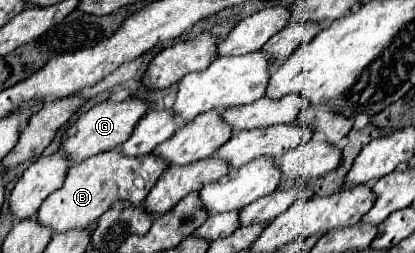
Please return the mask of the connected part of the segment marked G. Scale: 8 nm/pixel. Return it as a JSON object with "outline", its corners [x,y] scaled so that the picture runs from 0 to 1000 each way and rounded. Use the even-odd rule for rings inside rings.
{"outline":[[[306,387],[292,403],[243,403],[234,419],[224,419],[219,435],[210,435],[205,451],[195,451],[195,466],[161,506],[157,538],[152,538],[152,601],[161,609],[161,625],[171,625],[171,640],[195,640],[205,632],[205,617],[214,625],[219,609],[239,609],[253,593],[267,593],[277,577],[292,577],[292,561],[301,561],[316,530],[320,506],[330,498],[330,482],[340,474],[340,458],[364,427],[364,403],[335,395],[335,387]]]}

